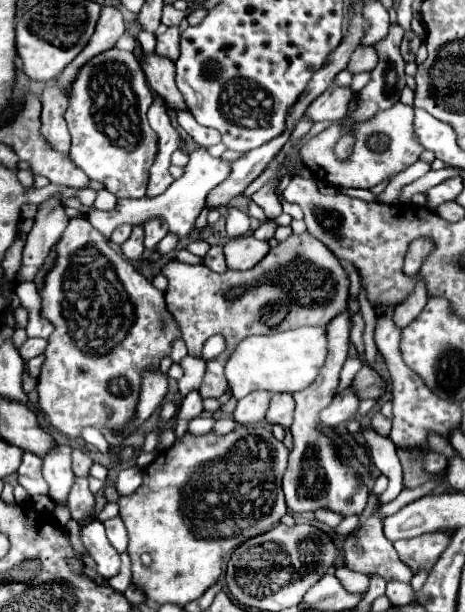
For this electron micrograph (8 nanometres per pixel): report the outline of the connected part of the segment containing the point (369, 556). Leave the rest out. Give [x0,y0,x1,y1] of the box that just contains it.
[342,483,436,583]

